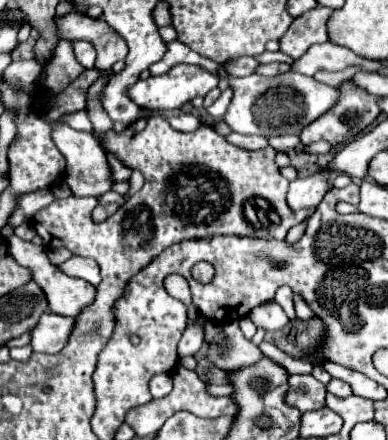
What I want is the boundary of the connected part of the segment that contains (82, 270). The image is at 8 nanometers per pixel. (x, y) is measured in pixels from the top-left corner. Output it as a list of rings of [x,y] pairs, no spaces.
[[[73,255],[69,261],[65,261],[61,265],[61,271],[65,271],[71,277],[81,277],[85,281],[89,281],[91,285],[99,285],[101,281],[101,273],[99,273],[99,265],[97,261],[93,261],[91,257],[79,257]]]

